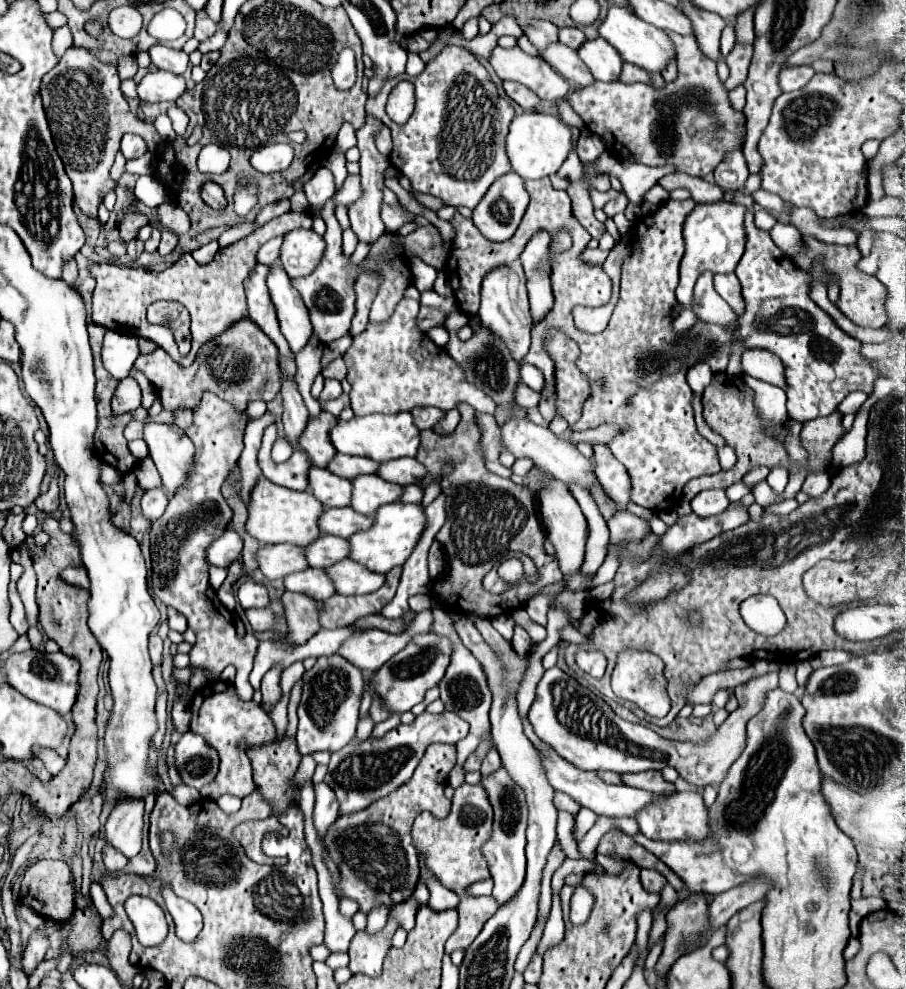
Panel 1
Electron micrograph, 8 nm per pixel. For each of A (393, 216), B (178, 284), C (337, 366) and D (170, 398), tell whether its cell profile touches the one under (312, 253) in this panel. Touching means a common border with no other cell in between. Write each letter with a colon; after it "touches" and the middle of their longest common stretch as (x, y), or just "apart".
A: apart
B: touches (297, 228)
C: apart
D: apart

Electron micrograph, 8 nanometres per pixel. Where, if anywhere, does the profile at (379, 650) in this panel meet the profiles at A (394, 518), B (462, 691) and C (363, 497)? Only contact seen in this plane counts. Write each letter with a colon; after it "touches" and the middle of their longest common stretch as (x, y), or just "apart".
A: apart
B: touches (433, 616)
C: apart

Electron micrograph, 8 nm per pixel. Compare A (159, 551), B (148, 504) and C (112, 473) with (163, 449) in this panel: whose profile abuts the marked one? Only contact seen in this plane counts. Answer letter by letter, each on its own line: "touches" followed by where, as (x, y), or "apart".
A: touches (193, 464)
B: touches (165, 491)
C: apart

